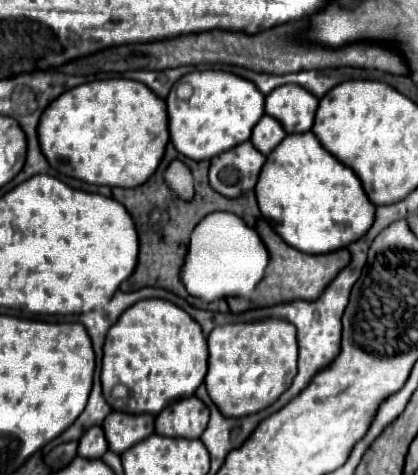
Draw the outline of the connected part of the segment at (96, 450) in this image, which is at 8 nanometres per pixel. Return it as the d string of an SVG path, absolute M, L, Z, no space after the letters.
M92 427L88 429L82 439L78 441L78 457L86 459L100 459L108 451L108 443L104 437L102 427Z

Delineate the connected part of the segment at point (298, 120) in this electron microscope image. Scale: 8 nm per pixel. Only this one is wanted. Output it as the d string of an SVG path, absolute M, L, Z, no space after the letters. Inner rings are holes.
M282 85L266 95L266 113L276 117L286 133L304 133L314 125L318 97L298 85Z

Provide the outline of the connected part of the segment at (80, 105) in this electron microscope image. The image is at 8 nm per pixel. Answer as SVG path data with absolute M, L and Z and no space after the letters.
M132 79L84 83L46 107L38 137L42 153L60 173L94 185L132 189L146 183L164 157L170 141L166 101Z

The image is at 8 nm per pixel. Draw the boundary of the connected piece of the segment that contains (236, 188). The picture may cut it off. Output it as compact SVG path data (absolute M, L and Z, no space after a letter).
M250 141L220 153L210 163L210 187L224 197L240 197L254 189L266 157Z

